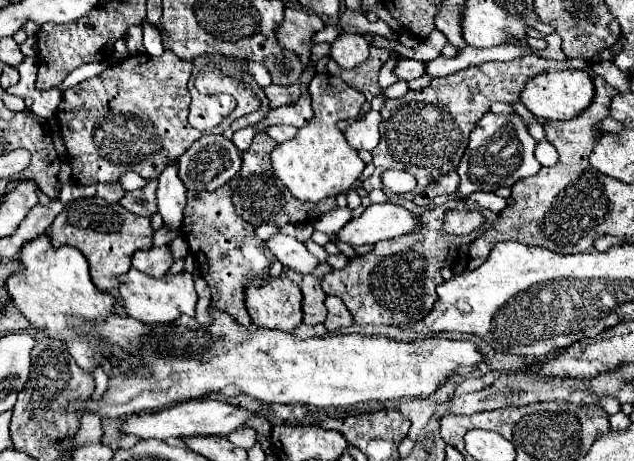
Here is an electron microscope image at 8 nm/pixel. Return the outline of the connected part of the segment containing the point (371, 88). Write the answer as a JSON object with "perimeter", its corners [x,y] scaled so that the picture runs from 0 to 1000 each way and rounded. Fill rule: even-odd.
{"perimeter":[[[584,102],[584,124],[571,141],[565,141],[558,150],[539,150],[527,128],[517,128],[514,150],[521,163],[536,167],[539,176],[546,176],[546,184],[574,202],[577,223],[571,228],[571,241],[568,241],[568,245],[574,245],[584,236],[587,210],[603,202],[603,193],[596,189],[596,154],[606,141],[606,132],[612,132],[615,124],[618,124],[618,111],[599,106],[599,102]]]}

